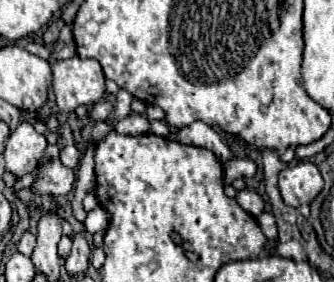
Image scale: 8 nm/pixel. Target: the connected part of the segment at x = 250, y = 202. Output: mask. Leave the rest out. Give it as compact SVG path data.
M240 190L238 196L236 196L236 200L238 200L238 204L240 204L246 212L250 212L252 216L262 214L262 210L264 210L264 200L262 200L256 192L252 192L252 190Z

